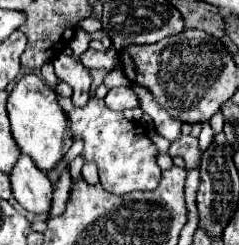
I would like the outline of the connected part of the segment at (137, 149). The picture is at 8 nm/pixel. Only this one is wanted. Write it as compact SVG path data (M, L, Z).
M59 97L59 105L63 107L73 137L83 139L83 159L87 163L95 163L99 167L99 177L103 189L113 195L125 195L133 191L151 191L159 185L161 169L157 165L159 149L147 135L147 127L137 121L125 119L121 111L111 111L105 107L103 99L93 97L87 107L75 107L71 99Z

